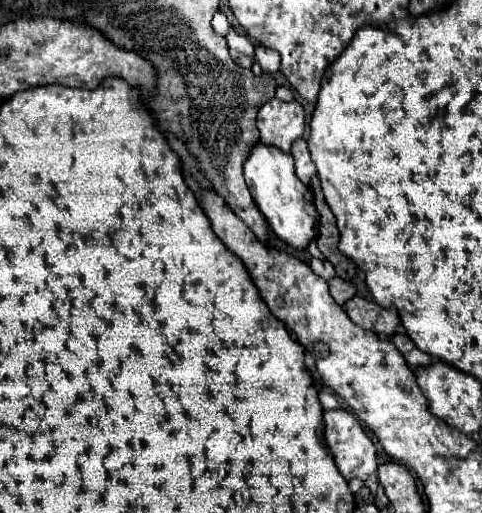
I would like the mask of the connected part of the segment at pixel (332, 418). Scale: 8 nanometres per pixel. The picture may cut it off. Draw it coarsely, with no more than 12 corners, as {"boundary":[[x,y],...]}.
{"boundary":[[344,409],[324,411],[326,443],[346,479],[376,471],[376,447]]}

